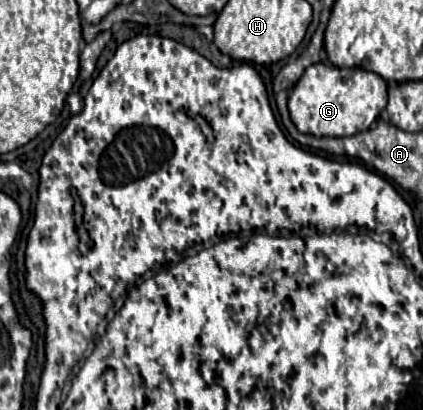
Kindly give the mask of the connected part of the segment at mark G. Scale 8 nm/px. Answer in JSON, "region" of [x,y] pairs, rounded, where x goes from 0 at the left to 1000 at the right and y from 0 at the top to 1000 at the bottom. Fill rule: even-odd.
{"region":[[[766,154],[733,159],[681,237],[690,300],[709,324],[742,334],[827,334],[865,320],[917,251],[917,210],[898,183],[865,168],[804,168]]]}

